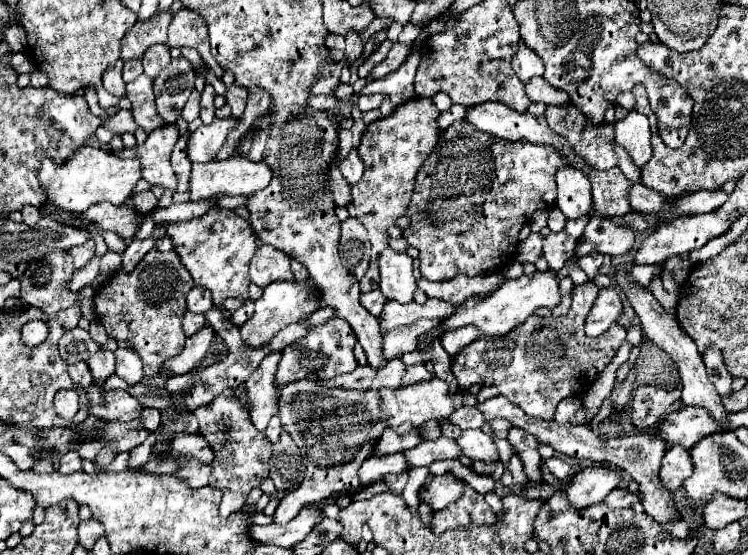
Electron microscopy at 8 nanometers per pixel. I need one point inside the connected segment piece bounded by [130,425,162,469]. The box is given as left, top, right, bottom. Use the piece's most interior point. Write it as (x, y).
(140, 455)

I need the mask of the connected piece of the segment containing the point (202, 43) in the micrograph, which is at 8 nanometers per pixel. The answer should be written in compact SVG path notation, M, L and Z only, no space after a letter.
M180 9L174 13L168 29L168 47L194 47L202 55L204 63L212 69L212 73L216 77L222 77L224 71L210 53L208 27L198 13L192 13L190 9Z

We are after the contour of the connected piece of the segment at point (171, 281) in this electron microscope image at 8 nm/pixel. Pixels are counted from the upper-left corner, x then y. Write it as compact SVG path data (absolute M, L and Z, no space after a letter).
M154 247L132 273L120 273L94 295L98 321L106 327L110 337L134 343L134 351L142 357L146 377L154 377L166 359L182 353L186 341L182 317L186 313L186 293L192 287L192 275L182 265L180 257L174 251L162 253Z

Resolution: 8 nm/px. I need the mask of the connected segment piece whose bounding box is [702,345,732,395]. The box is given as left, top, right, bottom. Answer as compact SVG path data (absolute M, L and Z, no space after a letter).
M716 345L708 347L708 349L702 353L702 359L704 359L704 363L706 363L708 377L710 377L710 381L714 383L716 391L718 391L720 395L730 395L730 393L732 393L732 389L730 389L732 375L726 371L724 357L722 357L720 349L716 349Z

